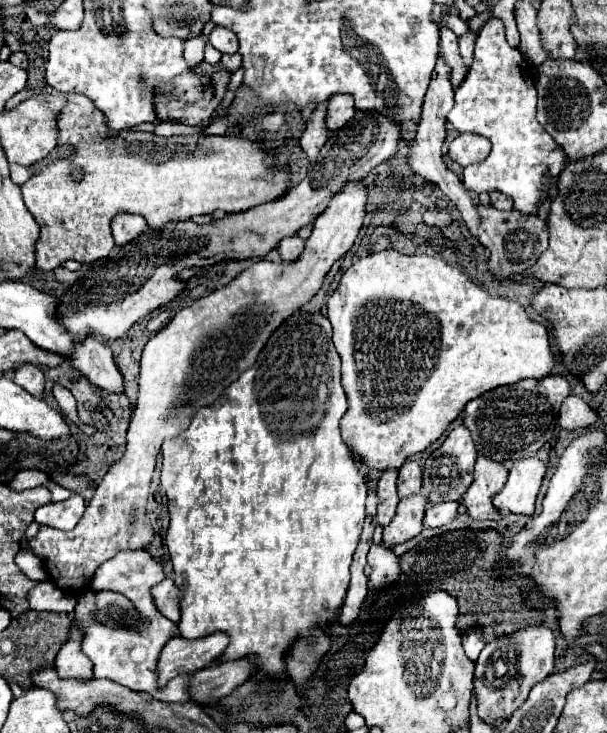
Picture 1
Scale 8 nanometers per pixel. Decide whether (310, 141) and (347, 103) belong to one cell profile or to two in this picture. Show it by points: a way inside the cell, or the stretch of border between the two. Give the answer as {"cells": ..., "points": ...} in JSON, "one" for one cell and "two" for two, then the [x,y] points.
{"cells":"two","points":[[327,102],[328,110],[325,122],[330,131]]}

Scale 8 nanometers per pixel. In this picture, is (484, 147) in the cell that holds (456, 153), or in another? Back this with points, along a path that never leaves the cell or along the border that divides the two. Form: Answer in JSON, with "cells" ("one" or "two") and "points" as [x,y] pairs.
{"cells":"one","points":[[464,155],[474,147]]}

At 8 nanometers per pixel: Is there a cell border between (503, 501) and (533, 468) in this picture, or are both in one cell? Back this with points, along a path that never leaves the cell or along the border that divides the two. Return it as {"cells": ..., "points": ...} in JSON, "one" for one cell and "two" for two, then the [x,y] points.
{"cells":"one","points":[[518,488]]}

